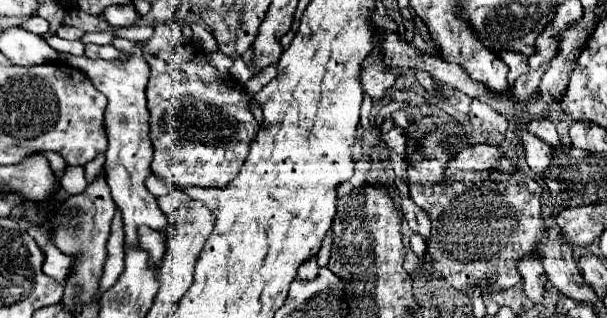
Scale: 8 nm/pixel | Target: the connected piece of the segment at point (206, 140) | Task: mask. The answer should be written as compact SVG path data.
M157 25L155 35L145 43L145 59L149 59L151 65L147 85L147 109L151 113L149 125L153 141L151 171L173 187L227 187L227 183L237 177L249 153L253 135L257 135L259 129L245 87L237 85L230 74L215 69L205 53L195 49L195 45L183 37L181 25Z

